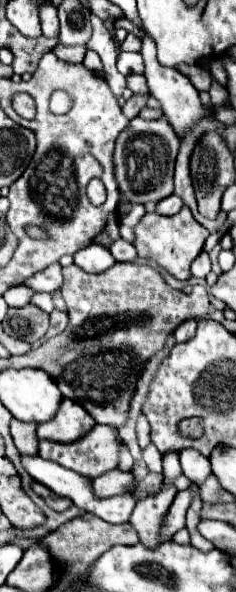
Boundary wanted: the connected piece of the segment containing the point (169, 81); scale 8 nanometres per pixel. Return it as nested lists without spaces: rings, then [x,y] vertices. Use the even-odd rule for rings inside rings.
[[[145,35],[143,39],[143,49],[141,49],[141,55],[143,55],[143,61],[145,61],[145,79],[147,79],[147,87],[151,91],[151,95],[161,103],[161,109],[163,109],[163,115],[167,117],[167,121],[171,123],[171,127],[175,129],[177,137],[185,137],[187,133],[193,131],[193,127],[205,117],[205,111],[203,111],[203,103],[199,99],[199,93],[197,89],[191,85],[191,81],[181,75],[177,69],[173,67],[163,67],[157,63],[157,51],[155,51],[155,43]]]

